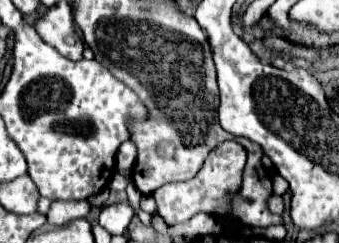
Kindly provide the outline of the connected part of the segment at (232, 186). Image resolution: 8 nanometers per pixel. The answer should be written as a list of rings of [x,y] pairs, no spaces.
[[[225,141],[223,145],[219,145],[217,149],[211,151],[211,155],[207,157],[203,169],[191,181],[167,183],[167,185],[163,185],[161,189],[157,189],[153,193],[153,197],[157,201],[157,213],[165,219],[167,225],[185,223],[185,221],[189,221],[193,215],[197,215],[201,211],[205,211],[209,215],[223,213],[229,197],[239,191],[245,159],[247,159],[247,153],[239,143]]]

